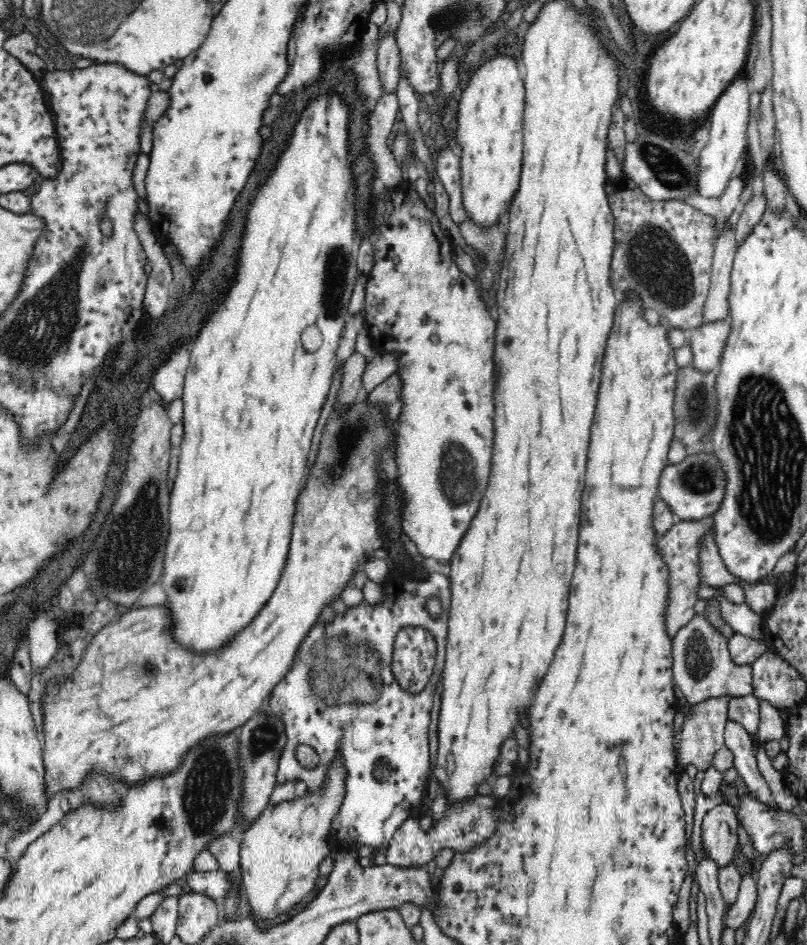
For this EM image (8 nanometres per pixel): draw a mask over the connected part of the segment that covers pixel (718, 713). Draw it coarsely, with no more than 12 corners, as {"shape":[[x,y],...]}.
{"shape":[[732,695],[696,703],[675,735],[679,770],[712,766]]}

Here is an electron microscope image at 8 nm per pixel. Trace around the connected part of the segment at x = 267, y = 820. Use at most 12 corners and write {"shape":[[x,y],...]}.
{"shape":[[341,744],[316,791],[263,810],[240,843],[255,919],[321,881],[346,798]]}

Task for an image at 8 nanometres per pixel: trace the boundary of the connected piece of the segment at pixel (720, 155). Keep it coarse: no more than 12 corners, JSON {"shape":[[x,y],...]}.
{"shape":[[746,75],[710,108],[700,197],[720,198],[745,153]]}

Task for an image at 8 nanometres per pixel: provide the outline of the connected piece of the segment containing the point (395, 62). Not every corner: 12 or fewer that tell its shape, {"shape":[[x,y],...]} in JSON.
{"shape":[[396,33],[380,40],[377,72],[384,92],[395,92],[400,73]]}

